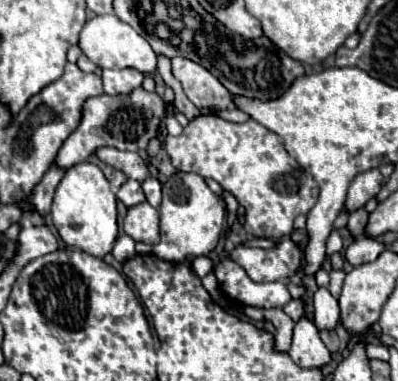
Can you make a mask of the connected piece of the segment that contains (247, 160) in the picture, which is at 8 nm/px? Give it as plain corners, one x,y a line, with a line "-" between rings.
199,114
193,118
179,136
165,136
165,150
171,164
181,172
195,172
203,178
217,180
227,192
231,192
237,202
245,208
245,232
257,238
283,238
293,232
293,220
299,214
307,214
319,196
319,184
309,172
305,172
283,148
281,138
269,132
255,120
243,124
227,122
215,114

